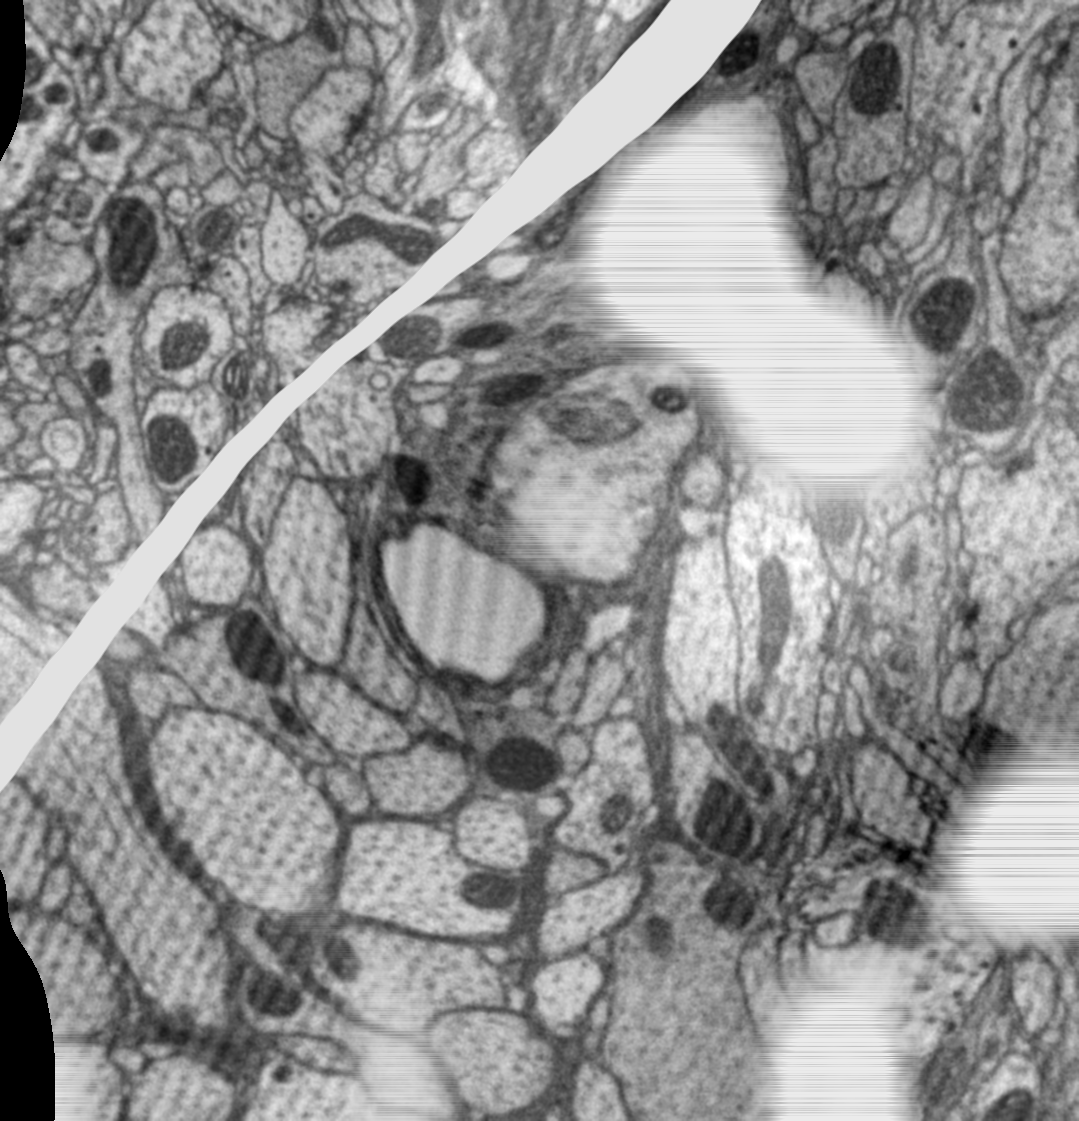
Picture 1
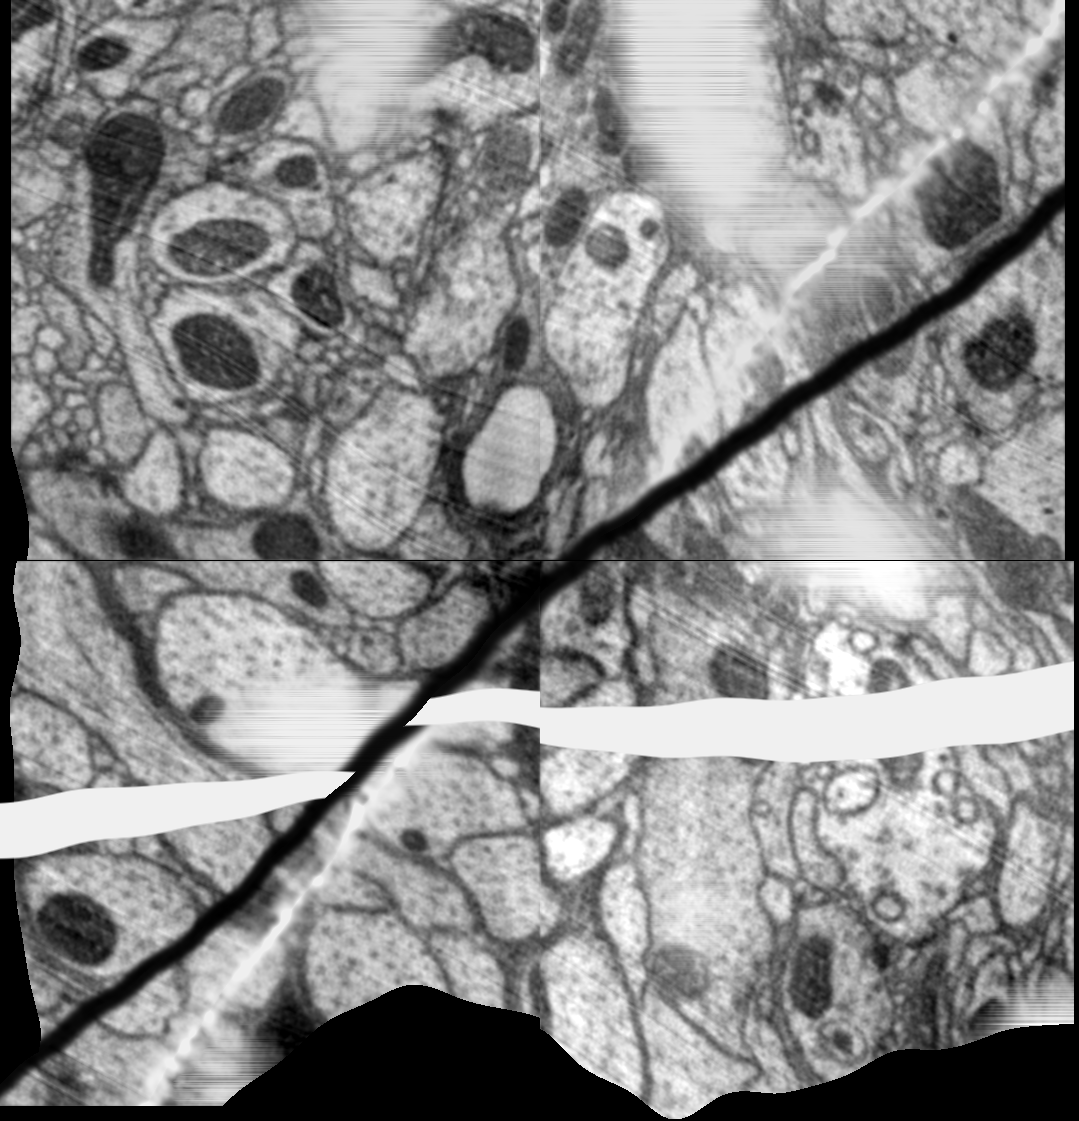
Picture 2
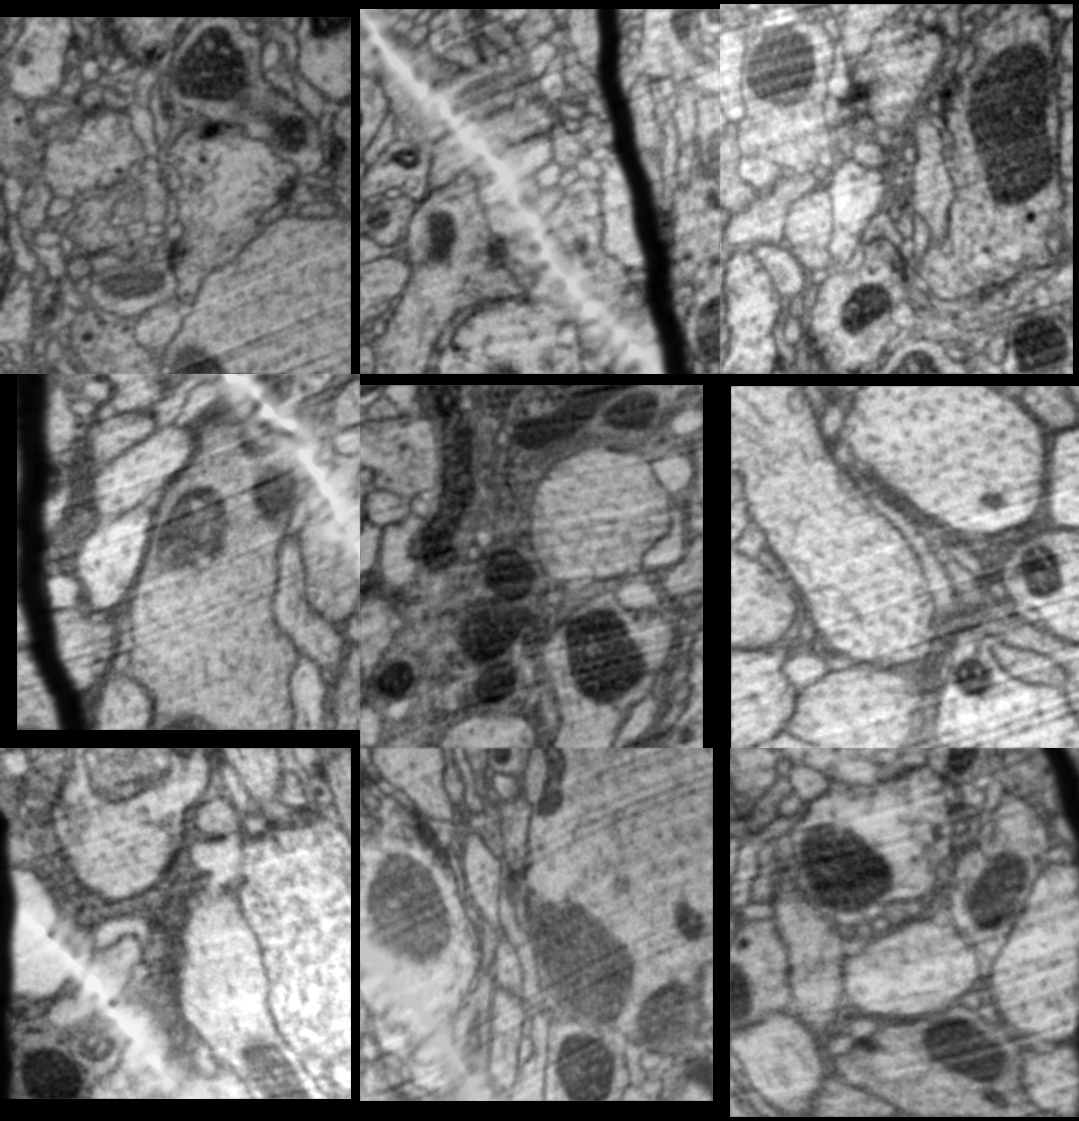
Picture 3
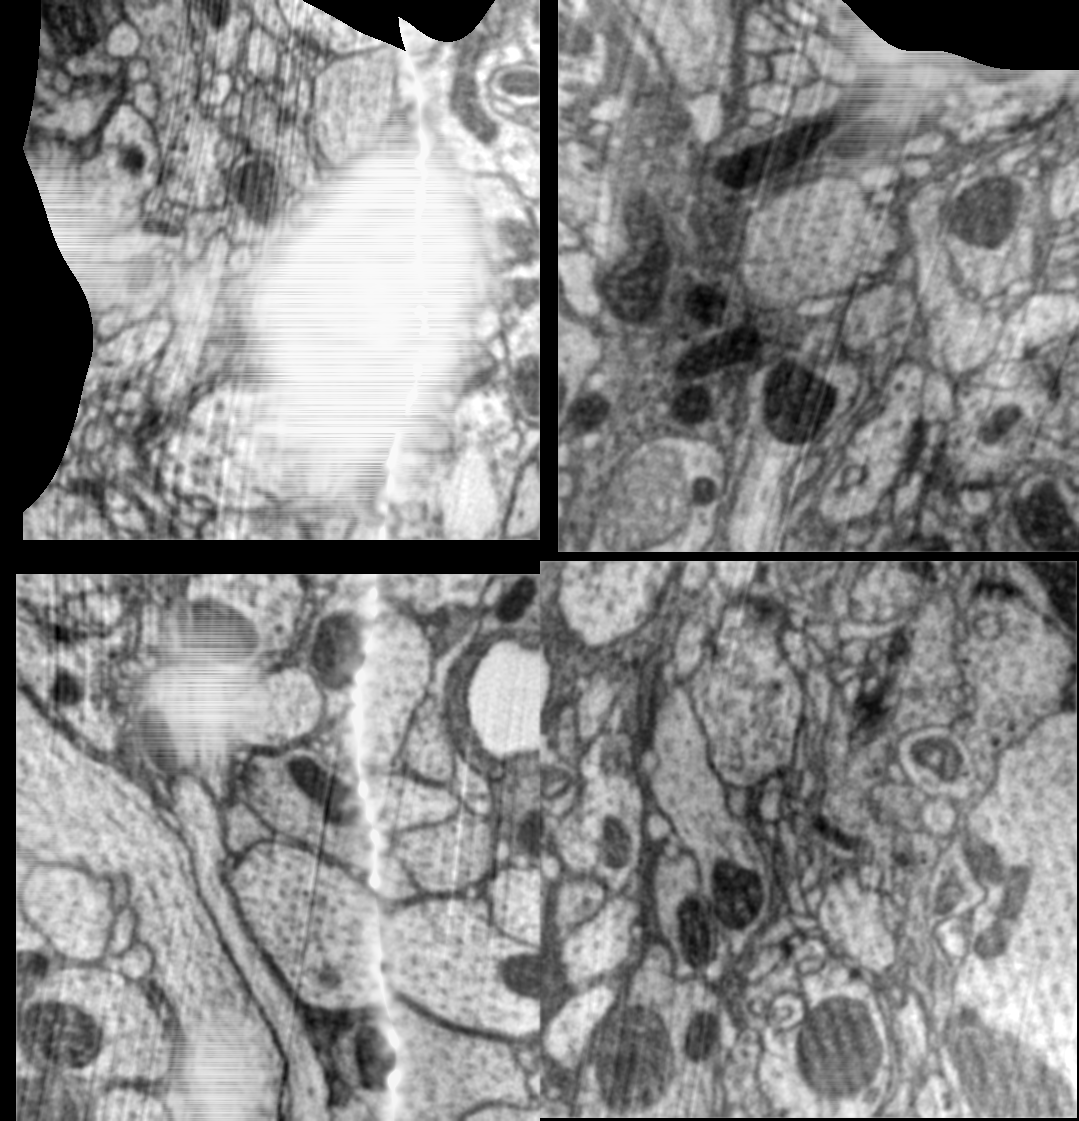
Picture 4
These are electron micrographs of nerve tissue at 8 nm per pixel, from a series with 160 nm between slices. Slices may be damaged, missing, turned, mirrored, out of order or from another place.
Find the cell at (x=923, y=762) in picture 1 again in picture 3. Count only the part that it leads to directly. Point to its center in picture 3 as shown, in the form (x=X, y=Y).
(x=25, y=260)

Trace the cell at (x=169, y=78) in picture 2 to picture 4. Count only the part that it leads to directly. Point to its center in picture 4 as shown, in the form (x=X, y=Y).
(x=258, y=197)

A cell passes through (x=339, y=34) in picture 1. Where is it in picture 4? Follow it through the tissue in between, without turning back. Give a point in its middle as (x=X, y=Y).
(x=349, y=103)

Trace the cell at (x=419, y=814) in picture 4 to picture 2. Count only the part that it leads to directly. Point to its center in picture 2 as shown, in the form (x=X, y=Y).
(x=372, y=582)

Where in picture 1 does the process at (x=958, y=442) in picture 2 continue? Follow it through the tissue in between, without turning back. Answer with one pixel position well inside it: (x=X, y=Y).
(x=963, y=688)

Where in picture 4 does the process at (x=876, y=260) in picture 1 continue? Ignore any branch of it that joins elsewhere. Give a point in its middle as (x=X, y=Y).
(x=938, y=402)

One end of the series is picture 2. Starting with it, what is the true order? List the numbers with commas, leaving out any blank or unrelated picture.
2, 1, 3, 4

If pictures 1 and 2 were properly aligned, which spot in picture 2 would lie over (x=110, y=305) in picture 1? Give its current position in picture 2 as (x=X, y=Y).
(x=102, y=217)

